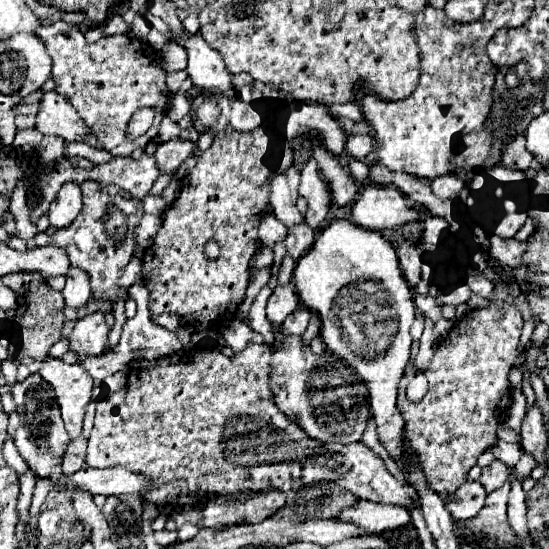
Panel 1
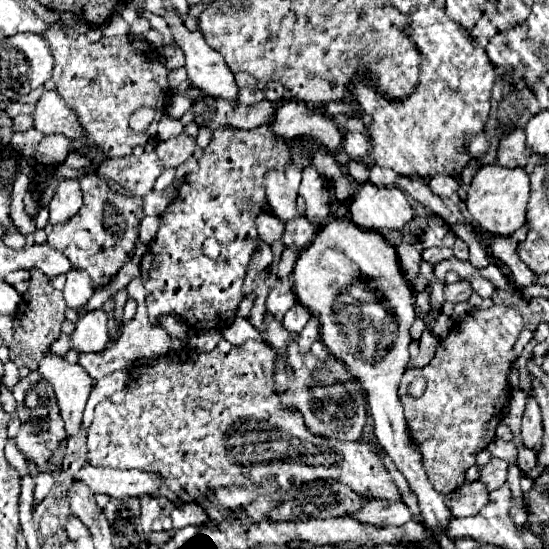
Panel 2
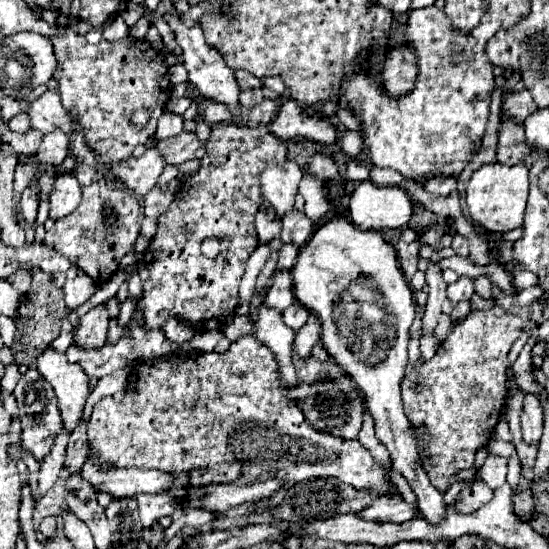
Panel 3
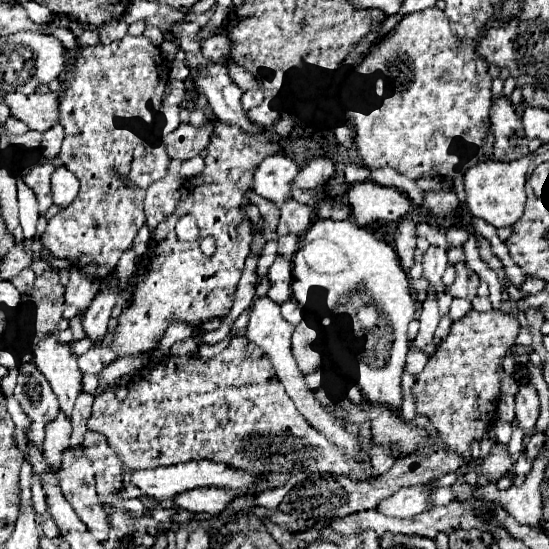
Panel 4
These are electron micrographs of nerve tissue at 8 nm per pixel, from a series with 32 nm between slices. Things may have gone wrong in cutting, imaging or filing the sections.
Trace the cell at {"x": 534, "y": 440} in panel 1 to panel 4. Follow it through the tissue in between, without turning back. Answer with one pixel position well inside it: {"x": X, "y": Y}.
{"x": 527, "y": 404}

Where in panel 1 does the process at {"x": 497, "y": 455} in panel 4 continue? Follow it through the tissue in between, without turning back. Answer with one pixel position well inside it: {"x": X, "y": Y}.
{"x": 492, "y": 478}

